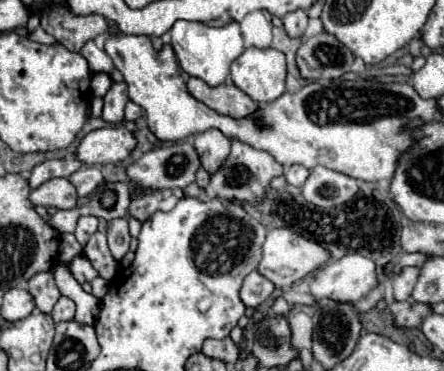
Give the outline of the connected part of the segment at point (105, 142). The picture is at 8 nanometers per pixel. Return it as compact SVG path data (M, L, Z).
M123 127L95 129L81 139L77 147L77 159L85 165L121 163L129 157L135 145L135 137Z

